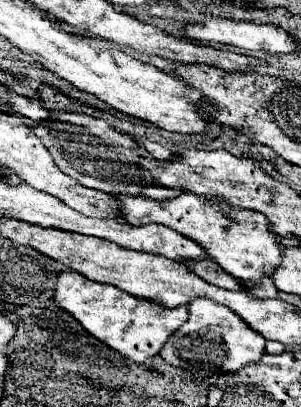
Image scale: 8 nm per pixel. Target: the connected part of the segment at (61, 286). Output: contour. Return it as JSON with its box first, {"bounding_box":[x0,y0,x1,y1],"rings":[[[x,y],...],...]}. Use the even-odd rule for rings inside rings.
{"bounding_box":[53,269,187,363],"rings":[[[65,269],[63,273],[57,275],[53,299],[57,307],[69,313],[89,335],[103,341],[105,345],[135,363],[143,363],[149,357],[155,357],[165,345],[165,339],[169,339],[169,335],[177,331],[181,323],[185,323],[185,315],[187,315],[185,305],[167,309],[161,307],[159,303],[149,303],[147,299],[137,299],[133,295],[127,295],[125,291],[113,285],[85,279],[81,273],[71,269]]]}

